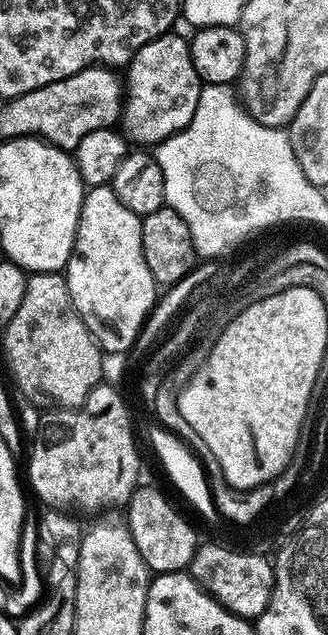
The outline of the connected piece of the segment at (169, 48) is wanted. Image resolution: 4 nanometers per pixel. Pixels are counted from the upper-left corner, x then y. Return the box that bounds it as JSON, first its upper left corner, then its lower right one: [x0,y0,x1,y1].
[122,31,202,147]

